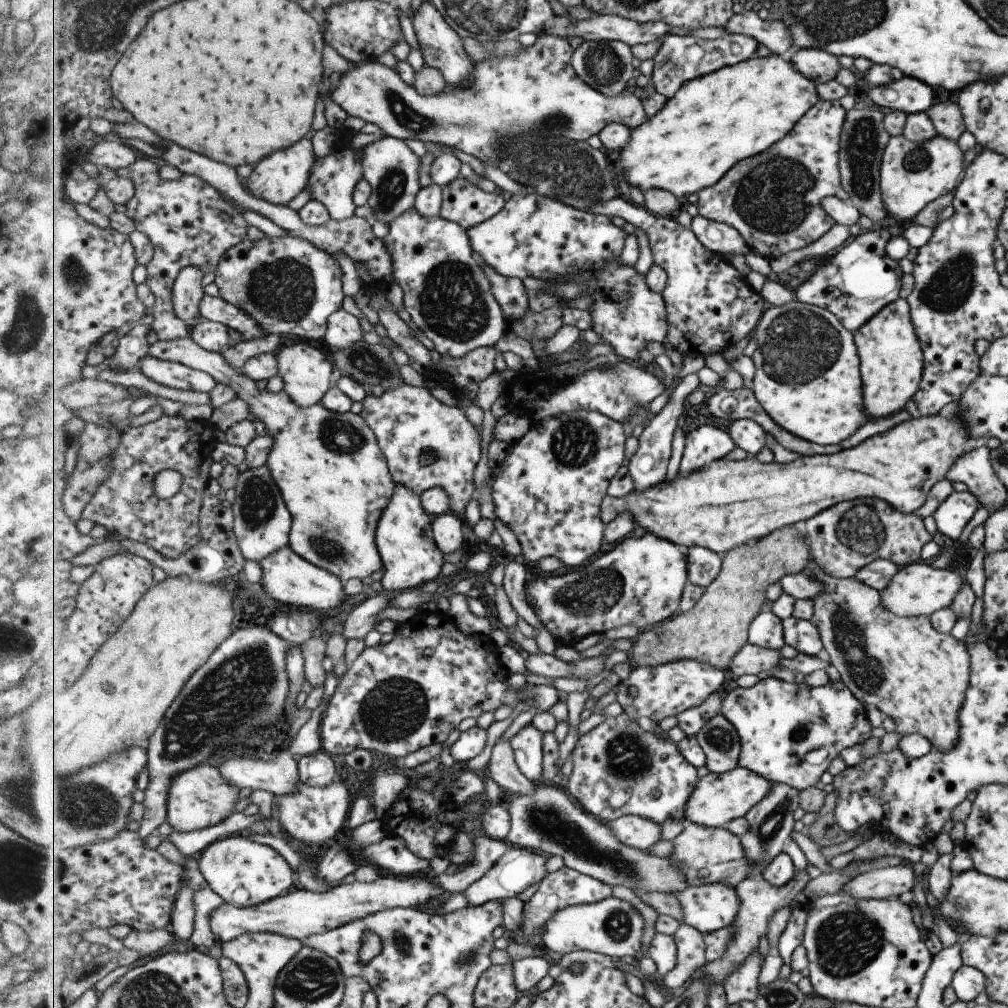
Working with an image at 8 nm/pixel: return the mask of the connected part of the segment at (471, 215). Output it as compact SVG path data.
M463 177L444 188L444 193L441 216L462 225L468 232L500 214L508 202L502 192L490 194Z

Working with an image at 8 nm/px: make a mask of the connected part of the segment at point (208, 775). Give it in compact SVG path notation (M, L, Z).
M206 762L192 768L190 771L182 772L175 777L175 782L171 785L167 821L176 831L191 832L214 827L219 823L223 823L230 815L239 812L244 805L244 802L239 800L240 789L235 788L223 778L220 767L216 768L216 766L210 766L210 764Z

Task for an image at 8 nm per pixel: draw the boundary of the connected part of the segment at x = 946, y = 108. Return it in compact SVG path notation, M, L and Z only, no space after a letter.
M954 98L948 102L933 105L926 114L932 120L937 134L947 140L957 142L967 130L961 111Z

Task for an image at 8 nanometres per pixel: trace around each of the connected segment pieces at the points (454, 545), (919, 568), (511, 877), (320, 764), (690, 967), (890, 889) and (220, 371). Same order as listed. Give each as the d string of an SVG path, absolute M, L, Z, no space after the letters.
M455 512L444 514L435 520L435 540L444 553L454 553L462 550L466 540L464 518Z
M916 562L900 568L896 577L881 594L882 605L898 617L930 617L934 612L950 607L954 598L963 590L965 581L950 568L936 569L930 564Z
M513 847L479 882L476 882L466 893L468 907L480 907L500 899L518 897L530 886L542 883L548 876L548 859L544 854Z
M320 751L314 755L307 755L298 762L302 783L315 788L325 788L339 779L336 762L327 752Z
M682 924L675 937L679 947L679 966L670 972L664 981L671 990L678 990L693 980L696 974L708 964L704 934L692 926Z
M895 866L872 870L851 879L842 891L857 899L892 899L906 897L917 878L914 869Z
M193 337L179 339L176 341L158 341L151 346L150 355L155 358L162 358L164 361L186 364L191 368L205 371L215 378L217 384L223 383L230 389L233 388L239 399L245 401L249 405L252 418L254 416L256 419L264 423L266 425L266 432L275 437L275 446L270 452L267 466L271 469L271 474L274 476L276 483L280 486L286 503L288 504L291 514L293 515L294 521L290 546L295 550L296 553L299 554L299 556L311 561L318 567L335 573L346 584L353 579L363 579L367 576L371 577L374 572L378 572L385 567L382 553L380 553L379 545L377 544L377 532L384 512L390 507L391 501L394 499L398 484L395 482L394 474L391 472L390 462L387 460L386 453L384 453L383 449L380 447L379 439L377 438L375 430L371 428L371 425L368 424L362 415L356 415L353 411L350 413L338 413L325 408L322 402L312 407L303 407L302 405L297 404L296 400L292 399L292 396L290 396L285 389L278 393L270 392L270 390L266 389L262 390L262 388L258 388L258 382L256 380L253 380L245 375L242 369L235 368L225 358L223 353L218 353L217 351L208 351L206 348L200 346L200 344L198 344Z

